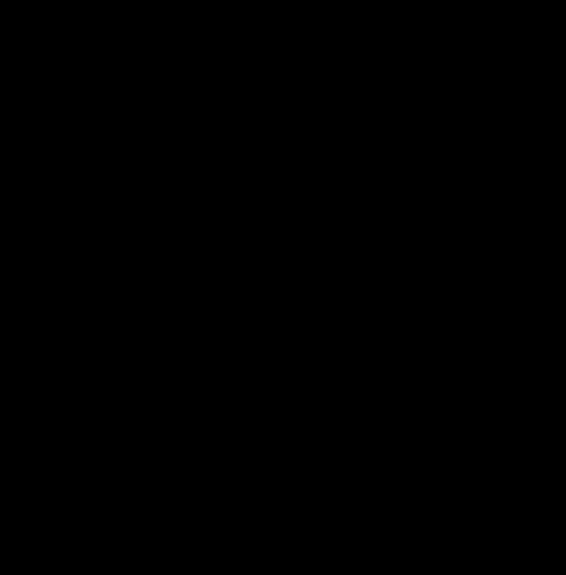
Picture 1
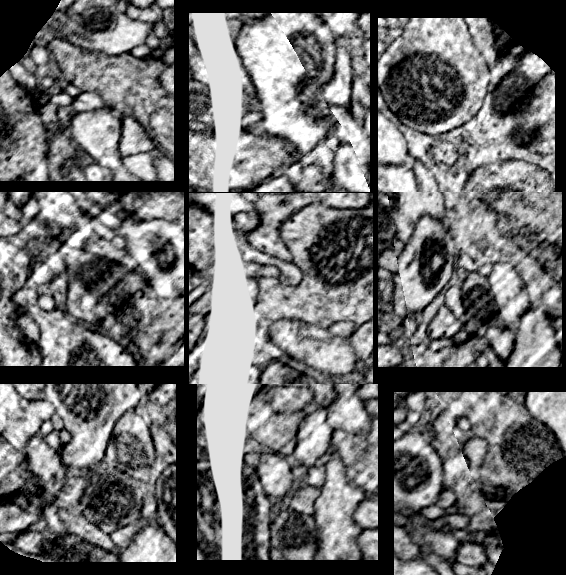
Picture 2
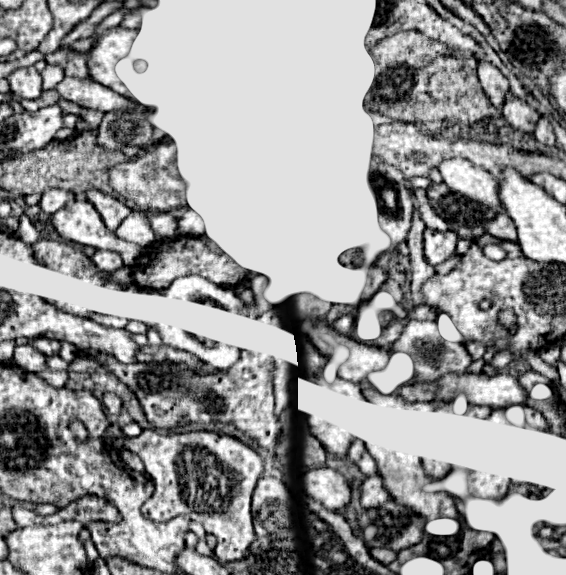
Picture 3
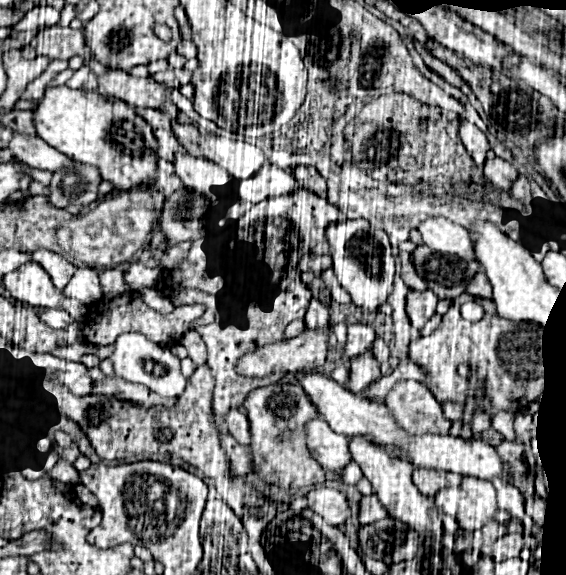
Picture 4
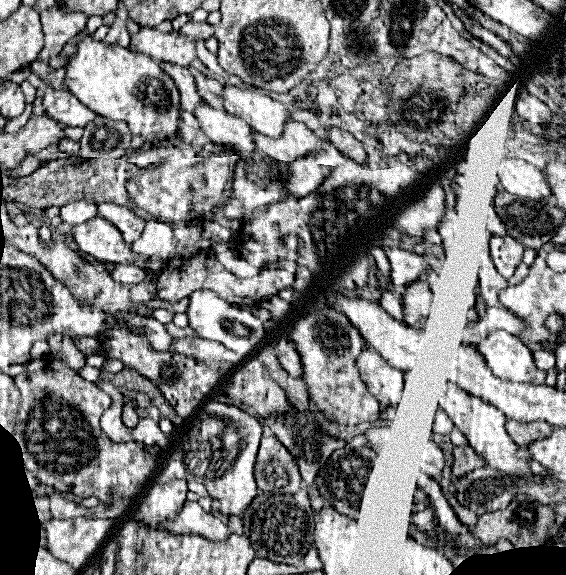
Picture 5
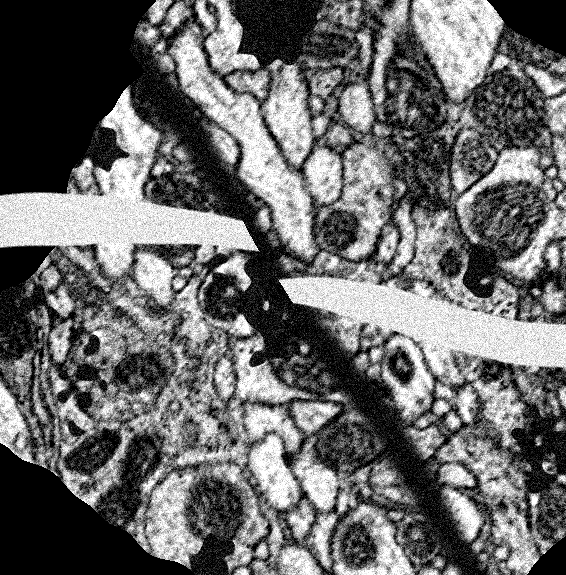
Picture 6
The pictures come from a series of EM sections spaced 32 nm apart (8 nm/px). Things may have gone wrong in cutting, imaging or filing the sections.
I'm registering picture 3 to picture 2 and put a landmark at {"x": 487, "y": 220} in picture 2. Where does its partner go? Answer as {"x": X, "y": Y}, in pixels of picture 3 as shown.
{"x": 406, "y": 135}

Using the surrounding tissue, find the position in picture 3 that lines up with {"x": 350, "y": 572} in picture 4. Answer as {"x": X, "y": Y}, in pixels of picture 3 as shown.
{"x": 352, "y": 559}

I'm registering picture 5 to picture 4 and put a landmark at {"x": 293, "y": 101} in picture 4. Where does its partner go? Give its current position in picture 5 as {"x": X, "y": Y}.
{"x": 316, "y": 55}

